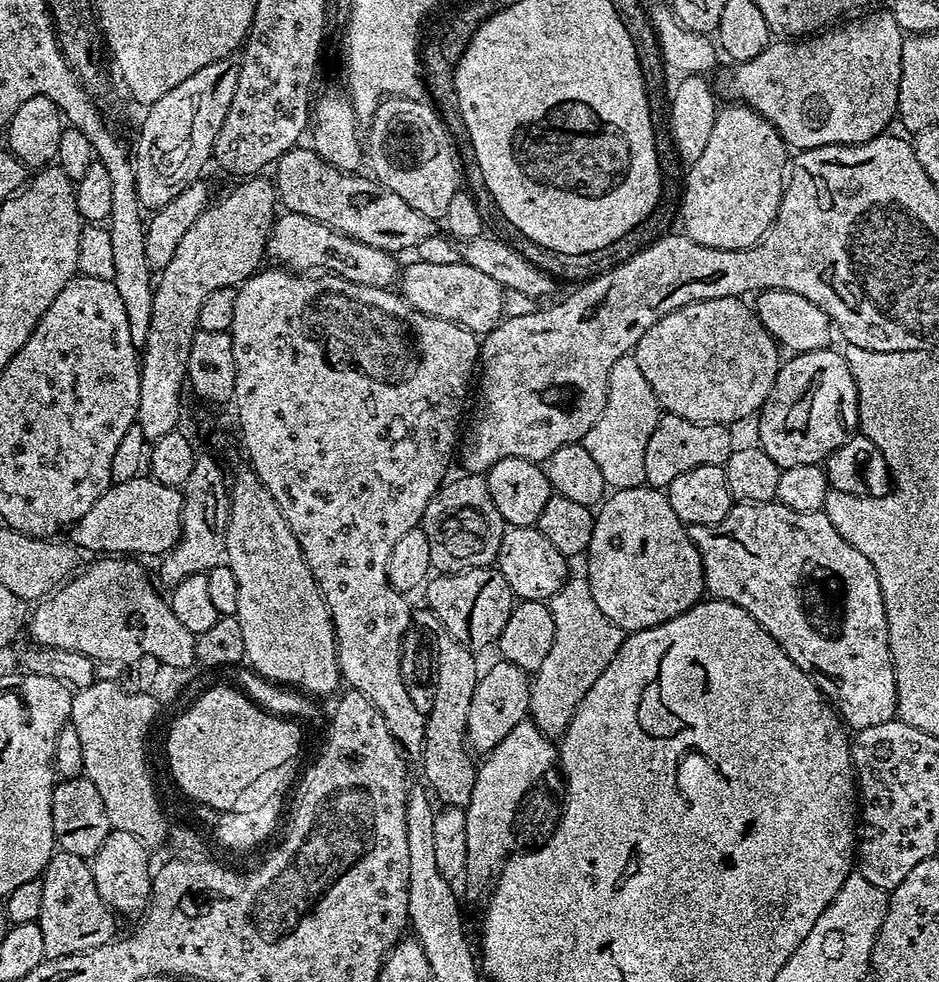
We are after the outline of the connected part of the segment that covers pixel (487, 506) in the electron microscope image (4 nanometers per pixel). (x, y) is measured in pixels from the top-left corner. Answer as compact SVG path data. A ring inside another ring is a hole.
M480 474L459 475L445 479L440 485L436 495L430 498L422 521L430 542L430 562L440 574L495 565L506 527L498 506L494 506L494 498L490 498L487 479Z

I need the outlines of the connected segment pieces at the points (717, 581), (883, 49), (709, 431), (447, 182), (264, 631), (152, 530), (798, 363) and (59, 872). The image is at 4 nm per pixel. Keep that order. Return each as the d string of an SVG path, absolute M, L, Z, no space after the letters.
M736 502L726 514L726 518L722 518L722 522L691 525L690 535L700 555L707 595L745 608L754 618L754 622L758 622L758 626L762 626L766 630L766 634L770 634L770 638L774 638L774 642L778 642L778 646L782 646L782 650L786 650L790 662L794 662L794 666L798 666L798 670L802 670L818 685L820 691L836 709L841 721L849 729L859 730L866 726L878 726L878 722L886 722L896 716L896 675L888 645L888 627L886 626L881 587L878 586L878 574L874 574L874 566L870 566L870 558L866 558L866 554L861 554L859 550L854 550L854 546L850 546L850 542L846 542L846 538L842 538L842 534L838 534L838 530L834 530L830 518L823 510L817 512L794 510L790 506L777 502L766 504Z
M865 11L807 38L773 39L757 56L739 61L733 67L736 68L732 72L732 92L736 95L733 97L753 108L792 150L827 144L861 144L881 135L898 112L901 50L906 36L891 11L876 11Z
M661 415L660 421L654 426L654 434L650 434L646 442L645 481L653 488L664 490L667 489L670 482L674 482L674 478L678 478L678 474L686 474L686 470L694 470L694 466L723 465L728 455L734 451L734 443L732 444L732 436L727 432L728 430L722 424L699 424L690 422L681 416Z
M384 97L368 124L366 158L373 177L405 199L414 210L441 221L454 194L461 189L463 165L455 139L435 107L417 97Z
M251 470L231 477L224 551L230 570L234 570L234 578L238 578L238 610L235 617L238 626L242 626L242 642L246 642L244 660L252 663L251 671L273 684L291 686L316 698L325 698L336 687L341 687L336 628L332 625L330 610L314 574L310 574L310 566L306 566L298 538L294 538L286 518L282 518L282 510L278 510L278 502L274 502L270 490L262 486L256 473Z
M141 474L107 488L102 498L98 498L98 502L94 502L94 506L90 506L90 510L86 510L86 514L82 514L82 518L78 518L78 522L72 525L70 540L77 549L85 548L88 552L96 552L92 554L131 554L136 558L145 558L144 556L160 558L180 540L180 511L183 505L184 494L180 488L166 486L153 480L151 475Z
M829 346L789 355L758 409L758 446L781 469L795 464L819 465L857 431L860 415L856 383L843 351L834 349Z
M53 852L42 877L42 910L38 921L45 957L57 960L109 943L117 935L116 920L117 913L102 902L98 886L94 886L89 861L78 854Z

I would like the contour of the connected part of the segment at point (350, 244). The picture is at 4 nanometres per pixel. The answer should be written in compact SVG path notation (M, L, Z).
M285 211L277 215L272 233L268 235L266 252L269 257L277 256L280 259L277 261L289 270L327 270L362 286L392 288L398 280L397 257L393 253L344 236L329 224L297 212Z

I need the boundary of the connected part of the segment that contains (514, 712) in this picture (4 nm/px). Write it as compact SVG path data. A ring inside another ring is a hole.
M500 658L497 661L497 664L479 673L474 694L470 698L466 739L480 754L486 754L495 744L502 742L502 738L506 738L506 734L510 734L510 730L514 730L514 726L529 715L528 703L532 693L529 673L523 672L509 660Z

